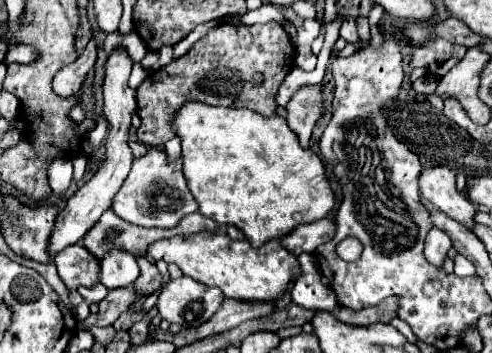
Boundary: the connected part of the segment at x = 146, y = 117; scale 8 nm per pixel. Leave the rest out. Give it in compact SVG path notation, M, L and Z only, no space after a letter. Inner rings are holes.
M270 21L266 25L232 25L224 23L200 39L184 57L174 59L170 65L154 71L136 91L138 115L142 125L138 127L138 139L148 147L162 147L170 141L176 131L172 127L174 113L184 105L184 101L200 101L206 105L222 107L246 107L262 115L276 115L274 95L284 81L286 73L294 63L294 47L284 33L282 25ZM254 73L264 75L260 87L252 85Z

